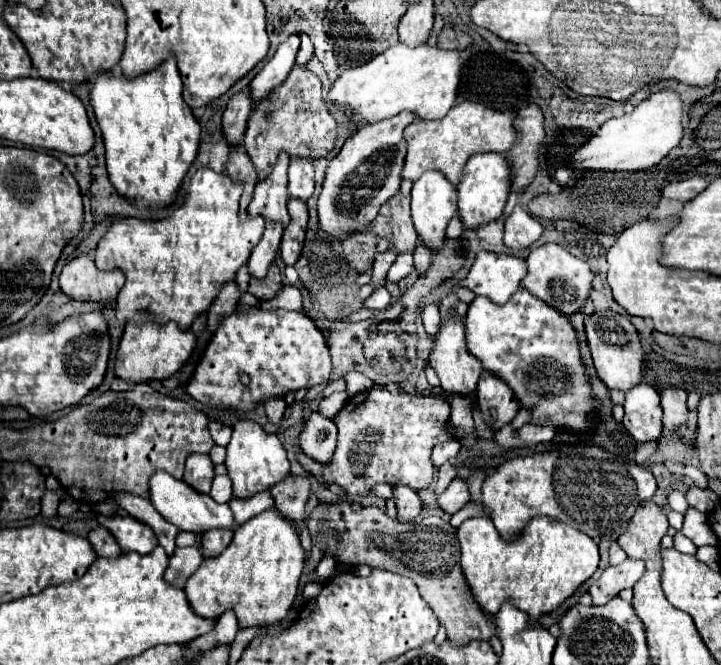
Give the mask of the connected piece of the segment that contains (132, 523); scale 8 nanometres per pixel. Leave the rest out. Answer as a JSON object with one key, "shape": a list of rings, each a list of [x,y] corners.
{"shape":[[[98,513],[97,521],[101,526],[107,526],[107,530],[115,536],[115,540],[123,552],[147,554],[157,546],[157,538],[155,538],[153,530],[131,516],[109,518]]]}

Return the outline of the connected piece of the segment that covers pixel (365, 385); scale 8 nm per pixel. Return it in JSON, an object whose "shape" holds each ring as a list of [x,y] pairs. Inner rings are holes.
{"shape":[[[349,372],[345,376],[345,382],[347,382],[347,394],[349,396],[355,396],[359,392],[365,392],[365,390],[373,388],[373,382],[369,378],[365,378],[363,374],[359,374],[359,372]]]}

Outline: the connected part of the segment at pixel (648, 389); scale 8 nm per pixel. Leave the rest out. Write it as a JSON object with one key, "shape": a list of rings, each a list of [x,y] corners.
{"shape":[[[639,384],[625,394],[625,418],[623,426],[635,438],[635,442],[659,440],[663,410],[659,404],[659,394],[649,384]]]}

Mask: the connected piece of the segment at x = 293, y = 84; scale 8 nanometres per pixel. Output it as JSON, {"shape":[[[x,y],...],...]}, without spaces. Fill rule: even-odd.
{"shape":[[[295,66],[283,86],[279,86],[269,100],[259,102],[249,118],[243,148],[249,154],[257,180],[265,180],[279,154],[287,152],[289,158],[323,158],[335,148],[337,124],[327,110],[327,104],[321,96],[321,80],[307,68]]]}

